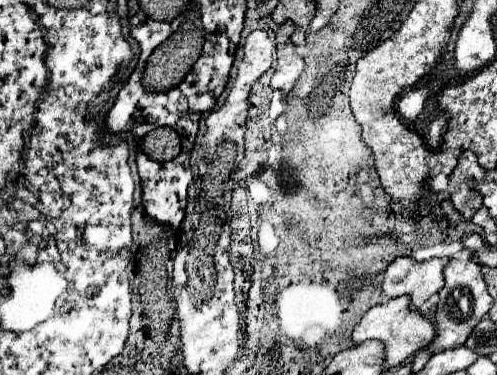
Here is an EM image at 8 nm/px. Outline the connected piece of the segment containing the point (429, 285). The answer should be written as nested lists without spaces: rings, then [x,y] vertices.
[[[396,258],[384,272],[382,296],[398,298],[410,296],[410,310],[418,310],[432,294],[444,286],[442,270],[448,260],[432,258],[428,262],[414,262],[412,258]]]

